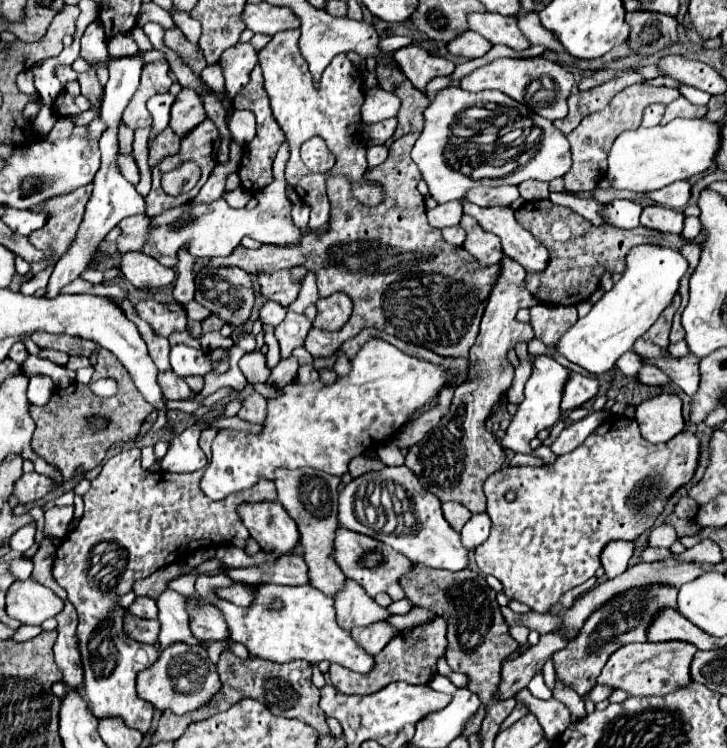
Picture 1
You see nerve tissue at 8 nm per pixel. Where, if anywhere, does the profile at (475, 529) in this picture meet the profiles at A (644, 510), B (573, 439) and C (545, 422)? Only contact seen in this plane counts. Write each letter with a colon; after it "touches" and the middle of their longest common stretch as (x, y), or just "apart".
A: touches (489, 531)
B: apart
C: apart

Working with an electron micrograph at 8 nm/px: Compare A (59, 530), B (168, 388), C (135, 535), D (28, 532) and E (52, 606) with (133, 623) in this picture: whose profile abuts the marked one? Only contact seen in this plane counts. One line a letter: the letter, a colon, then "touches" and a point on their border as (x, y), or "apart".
A: apart
B: apart
C: touches (129, 637)
D: apart
E: apart

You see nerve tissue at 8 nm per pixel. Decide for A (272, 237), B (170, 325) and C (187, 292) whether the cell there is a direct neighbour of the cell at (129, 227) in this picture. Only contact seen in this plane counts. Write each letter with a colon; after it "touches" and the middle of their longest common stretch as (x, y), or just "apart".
A: touches (146, 234)
B: apart
C: apart

